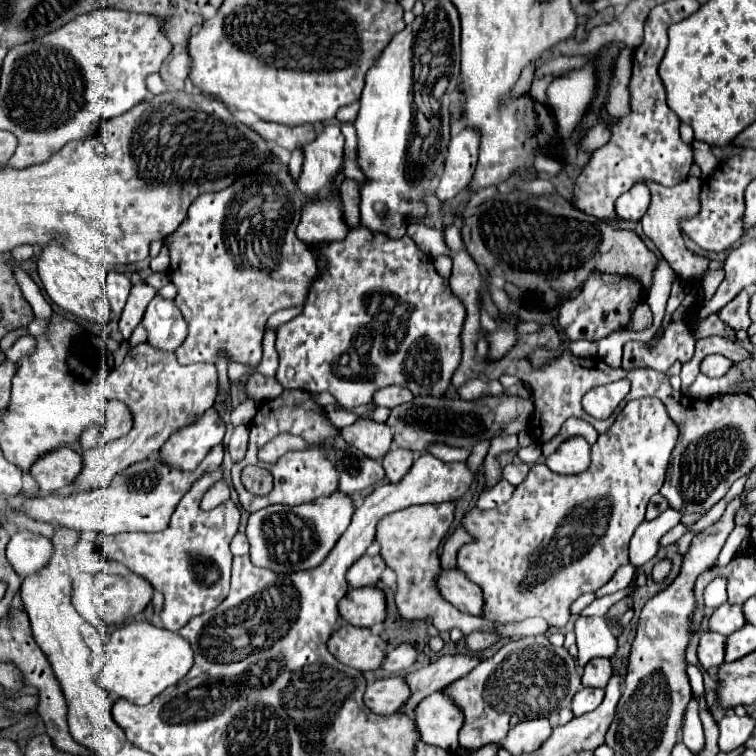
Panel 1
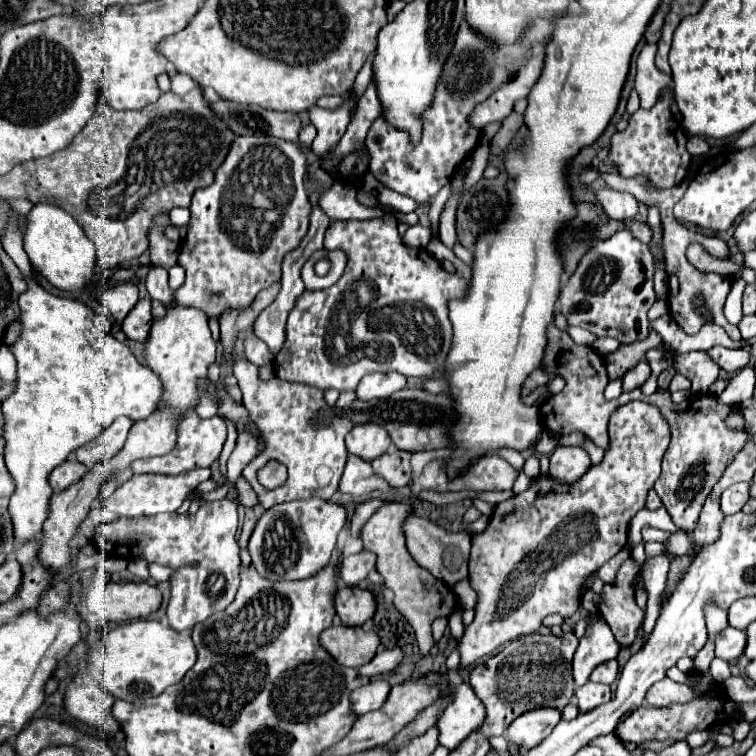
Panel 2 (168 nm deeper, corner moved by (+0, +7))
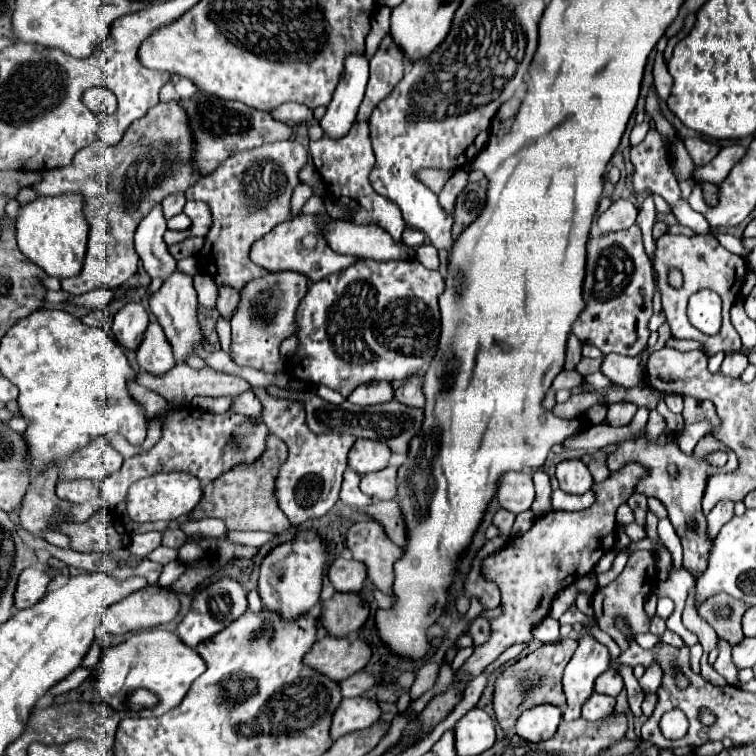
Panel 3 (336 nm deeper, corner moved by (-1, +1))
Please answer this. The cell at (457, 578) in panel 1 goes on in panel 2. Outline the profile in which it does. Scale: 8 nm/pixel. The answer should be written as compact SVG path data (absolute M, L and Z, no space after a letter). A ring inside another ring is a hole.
M410 515L402 523L402 531L406 537L406 547L414 561L428 569L436 579L444 581L448 587L454 587L460 579L468 577L468 555L470 555L470 537L462 533L448 533L438 525L430 523L428 519Z

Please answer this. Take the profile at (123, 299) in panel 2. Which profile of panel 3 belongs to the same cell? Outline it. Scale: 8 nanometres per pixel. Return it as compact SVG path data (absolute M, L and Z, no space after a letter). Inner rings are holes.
M127 303L113 317L111 329L115 333L115 339L123 347L135 349L141 341L141 335L145 331L147 323L149 323L149 315L147 315L145 307L141 303Z

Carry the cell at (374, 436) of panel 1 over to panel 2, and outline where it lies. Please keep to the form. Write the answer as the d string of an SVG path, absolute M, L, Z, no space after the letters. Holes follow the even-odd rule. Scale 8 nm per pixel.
M372 423L366 425L356 425L348 435L346 435L346 447L348 453L358 455L364 461L374 461L376 457L384 455L390 449L390 437L388 433Z

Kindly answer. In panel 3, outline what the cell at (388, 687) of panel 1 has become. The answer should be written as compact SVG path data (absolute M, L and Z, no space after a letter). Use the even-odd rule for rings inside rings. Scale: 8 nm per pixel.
M365 697L343 699L333 715L333 725L331 725L333 739L357 729L365 729L373 725L379 717L381 717L381 709L377 701Z

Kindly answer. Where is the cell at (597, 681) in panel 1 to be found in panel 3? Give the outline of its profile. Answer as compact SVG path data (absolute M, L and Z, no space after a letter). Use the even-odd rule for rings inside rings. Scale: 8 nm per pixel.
M607 669L601 677L595 681L595 691L605 693L611 697L617 697L617 693L623 689L623 679L615 669Z

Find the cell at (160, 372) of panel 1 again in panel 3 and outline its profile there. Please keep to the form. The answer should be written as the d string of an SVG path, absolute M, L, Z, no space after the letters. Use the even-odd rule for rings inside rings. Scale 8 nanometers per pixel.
M175 271L169 277L169 281L165 281L161 289L149 299L149 307L173 347L175 363L185 363L189 355L197 355L197 345L205 345L205 337L197 319L197 293L193 289L193 279L189 275Z

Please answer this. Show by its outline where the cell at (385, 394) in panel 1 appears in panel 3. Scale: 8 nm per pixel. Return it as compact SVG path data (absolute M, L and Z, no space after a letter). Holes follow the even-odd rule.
M373 381L359 385L347 399L353 401L355 405L377 405L377 403L387 403L393 397L395 391L389 381Z

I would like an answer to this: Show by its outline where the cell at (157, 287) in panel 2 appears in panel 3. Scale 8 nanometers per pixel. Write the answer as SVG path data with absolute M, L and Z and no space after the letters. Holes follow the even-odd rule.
M157 205L139 223L135 233L135 249L141 257L145 271L151 275L151 279L161 279L161 281L167 281L177 269L177 261L171 257L169 247L163 241L165 231L167 231L167 221L161 213L161 205Z

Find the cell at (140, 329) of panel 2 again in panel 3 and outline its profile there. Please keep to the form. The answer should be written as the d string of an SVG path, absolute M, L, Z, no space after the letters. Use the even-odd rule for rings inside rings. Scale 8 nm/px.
M149 323L145 329L145 335L141 343L137 345L137 361L143 371L149 371L153 375L163 375L173 365L173 353L169 349L169 343L165 339L165 333L159 323Z

